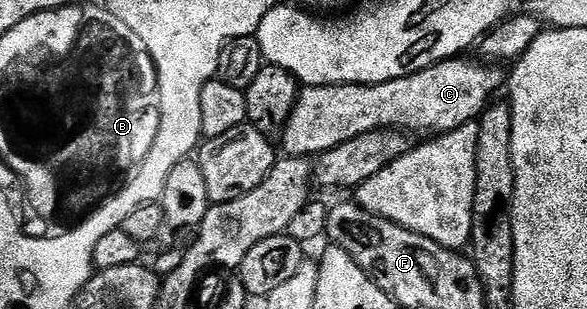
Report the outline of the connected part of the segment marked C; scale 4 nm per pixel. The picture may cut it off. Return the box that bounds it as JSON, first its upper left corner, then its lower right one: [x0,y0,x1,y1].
[281,57,505,157]

